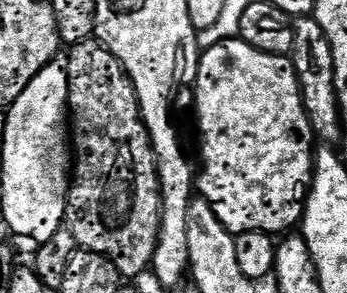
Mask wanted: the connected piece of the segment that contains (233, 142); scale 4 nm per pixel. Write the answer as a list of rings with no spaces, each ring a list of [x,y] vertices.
[[[241,37],[228,38],[200,55],[201,63],[197,66],[197,122],[201,125],[201,162],[205,165],[205,171],[200,171],[195,186],[200,197],[206,198],[219,220],[229,230],[230,234],[246,234],[259,231],[261,234],[280,235],[298,225],[305,217],[305,200],[309,197],[309,186],[313,182],[313,160],[315,157],[315,135],[309,117],[305,111],[305,105],[301,99],[301,85],[297,79],[297,73],[292,61],[288,57],[279,54],[259,52],[259,48],[251,48]]]

